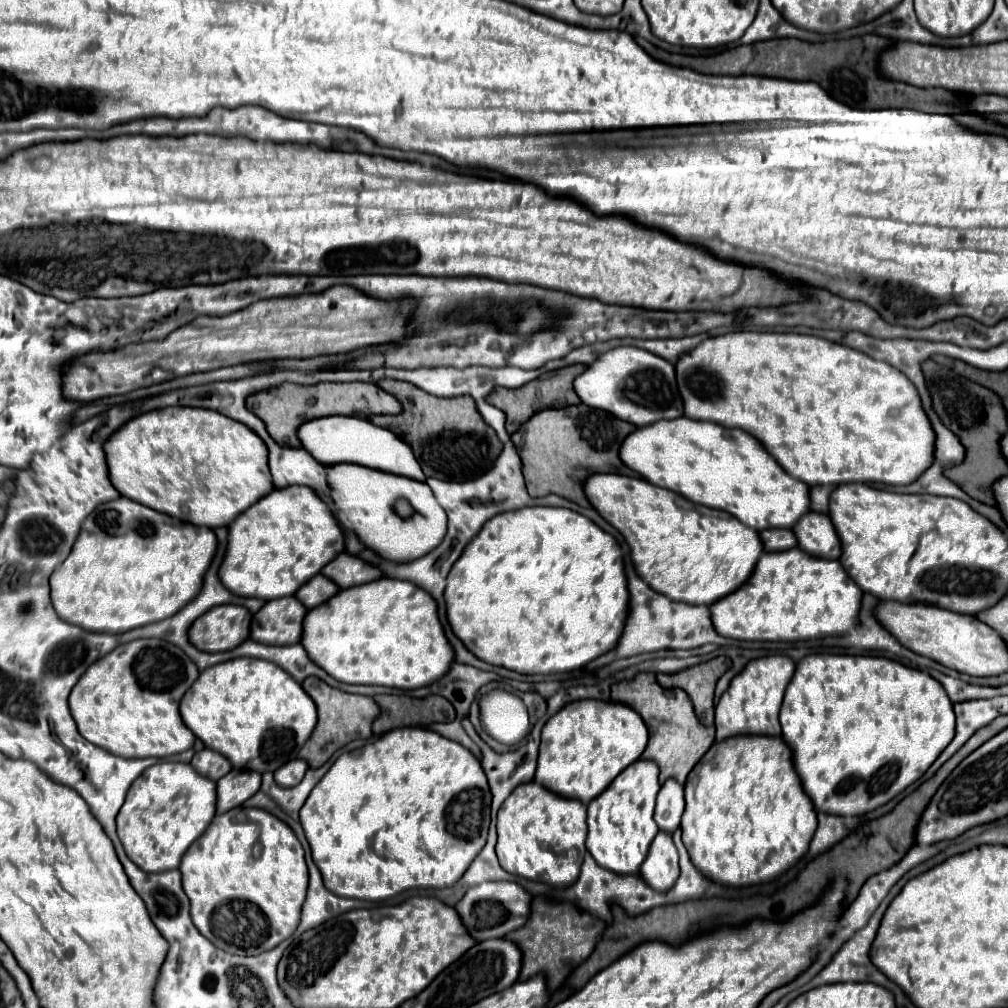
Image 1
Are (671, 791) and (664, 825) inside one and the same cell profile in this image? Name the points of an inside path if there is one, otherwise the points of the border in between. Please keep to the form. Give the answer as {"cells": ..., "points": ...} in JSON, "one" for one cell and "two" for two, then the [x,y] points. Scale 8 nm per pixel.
{"cells":"one","points":[[675,805],[669,823]]}

